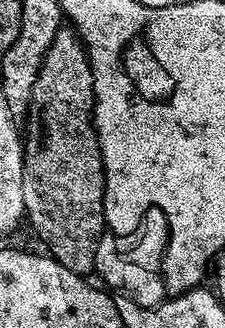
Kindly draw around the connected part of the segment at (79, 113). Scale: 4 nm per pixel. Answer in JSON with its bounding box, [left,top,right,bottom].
[22,27,106,275]

